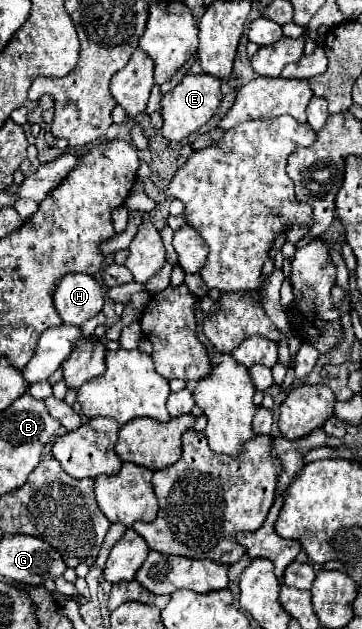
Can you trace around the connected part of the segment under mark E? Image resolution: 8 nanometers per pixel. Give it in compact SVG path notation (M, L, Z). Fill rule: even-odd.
M191 73L185 75L183 81L161 99L161 115L163 115L163 127L161 133L169 141L181 141L193 131L197 131L201 125L205 125L217 107L221 105L221 89L219 89L219 79L211 77L207 73Z

